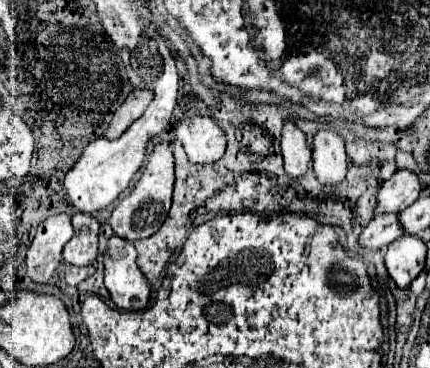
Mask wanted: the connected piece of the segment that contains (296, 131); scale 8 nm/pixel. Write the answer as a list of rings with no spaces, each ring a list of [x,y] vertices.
[[[288,120],[282,128],[282,156],[284,156],[284,168],[292,178],[300,178],[312,162],[312,150],[308,146],[306,134]]]

